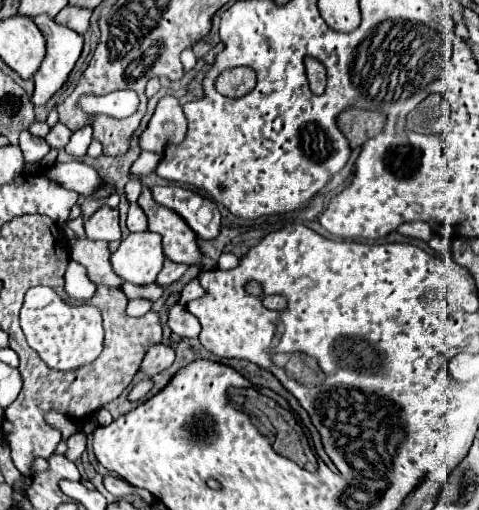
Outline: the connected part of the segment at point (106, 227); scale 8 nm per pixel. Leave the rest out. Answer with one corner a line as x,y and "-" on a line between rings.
102,205
90,219
84,221
86,237
92,241
114,241
120,239
118,209

